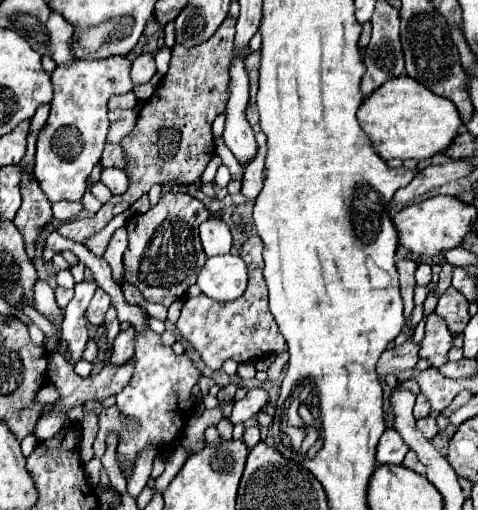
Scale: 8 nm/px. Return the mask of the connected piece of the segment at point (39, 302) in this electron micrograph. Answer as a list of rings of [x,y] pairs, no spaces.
[[[38,280],[34,286],[34,306],[42,316],[52,322],[60,322],[64,318],[62,308],[54,300],[54,290],[44,280]]]

